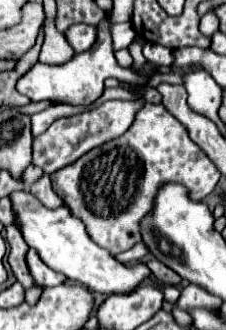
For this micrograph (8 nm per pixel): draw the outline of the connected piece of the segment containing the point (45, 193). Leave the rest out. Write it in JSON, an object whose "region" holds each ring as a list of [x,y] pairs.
{"region":[[[43,176],[39,182],[35,182],[35,184],[29,188],[29,192],[31,192],[33,196],[37,196],[37,198],[45,204],[45,208],[61,208],[61,206],[65,206],[63,200],[53,192],[49,176]]]}

